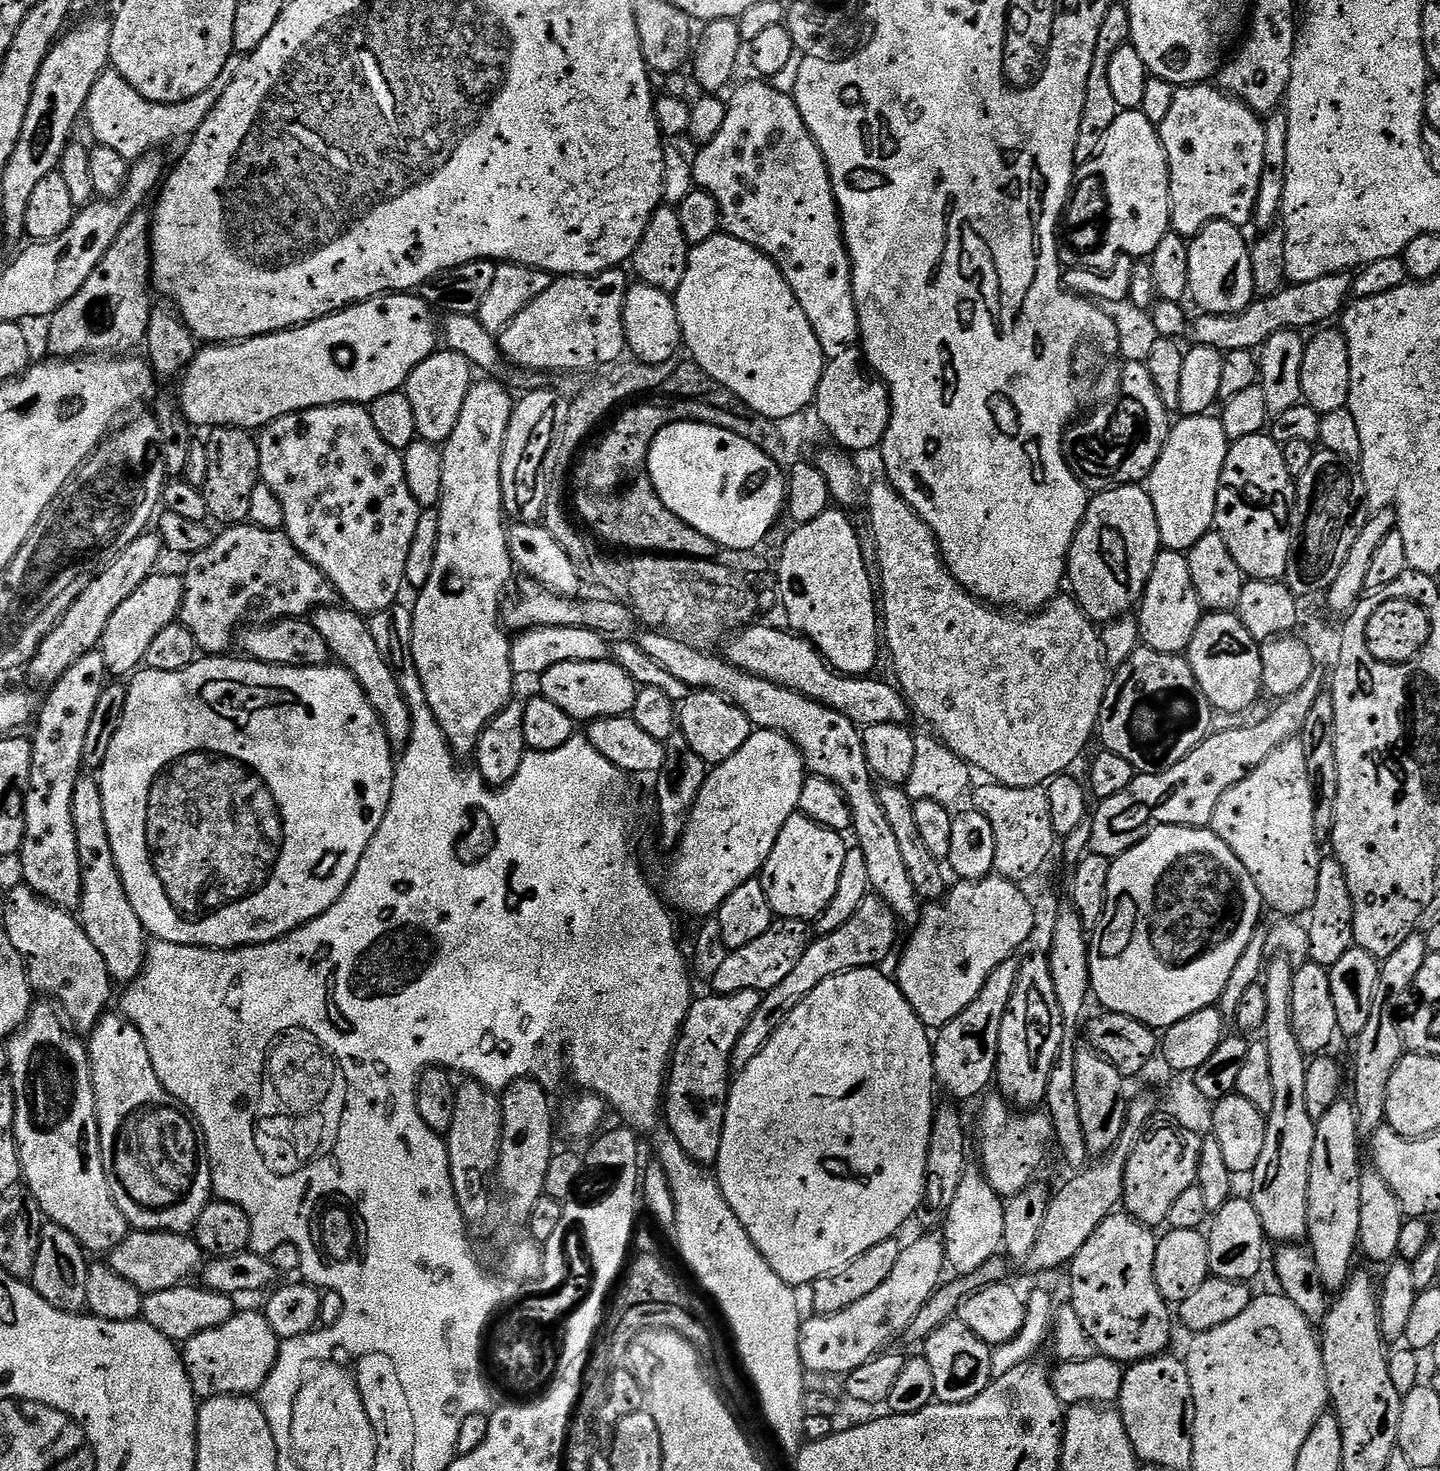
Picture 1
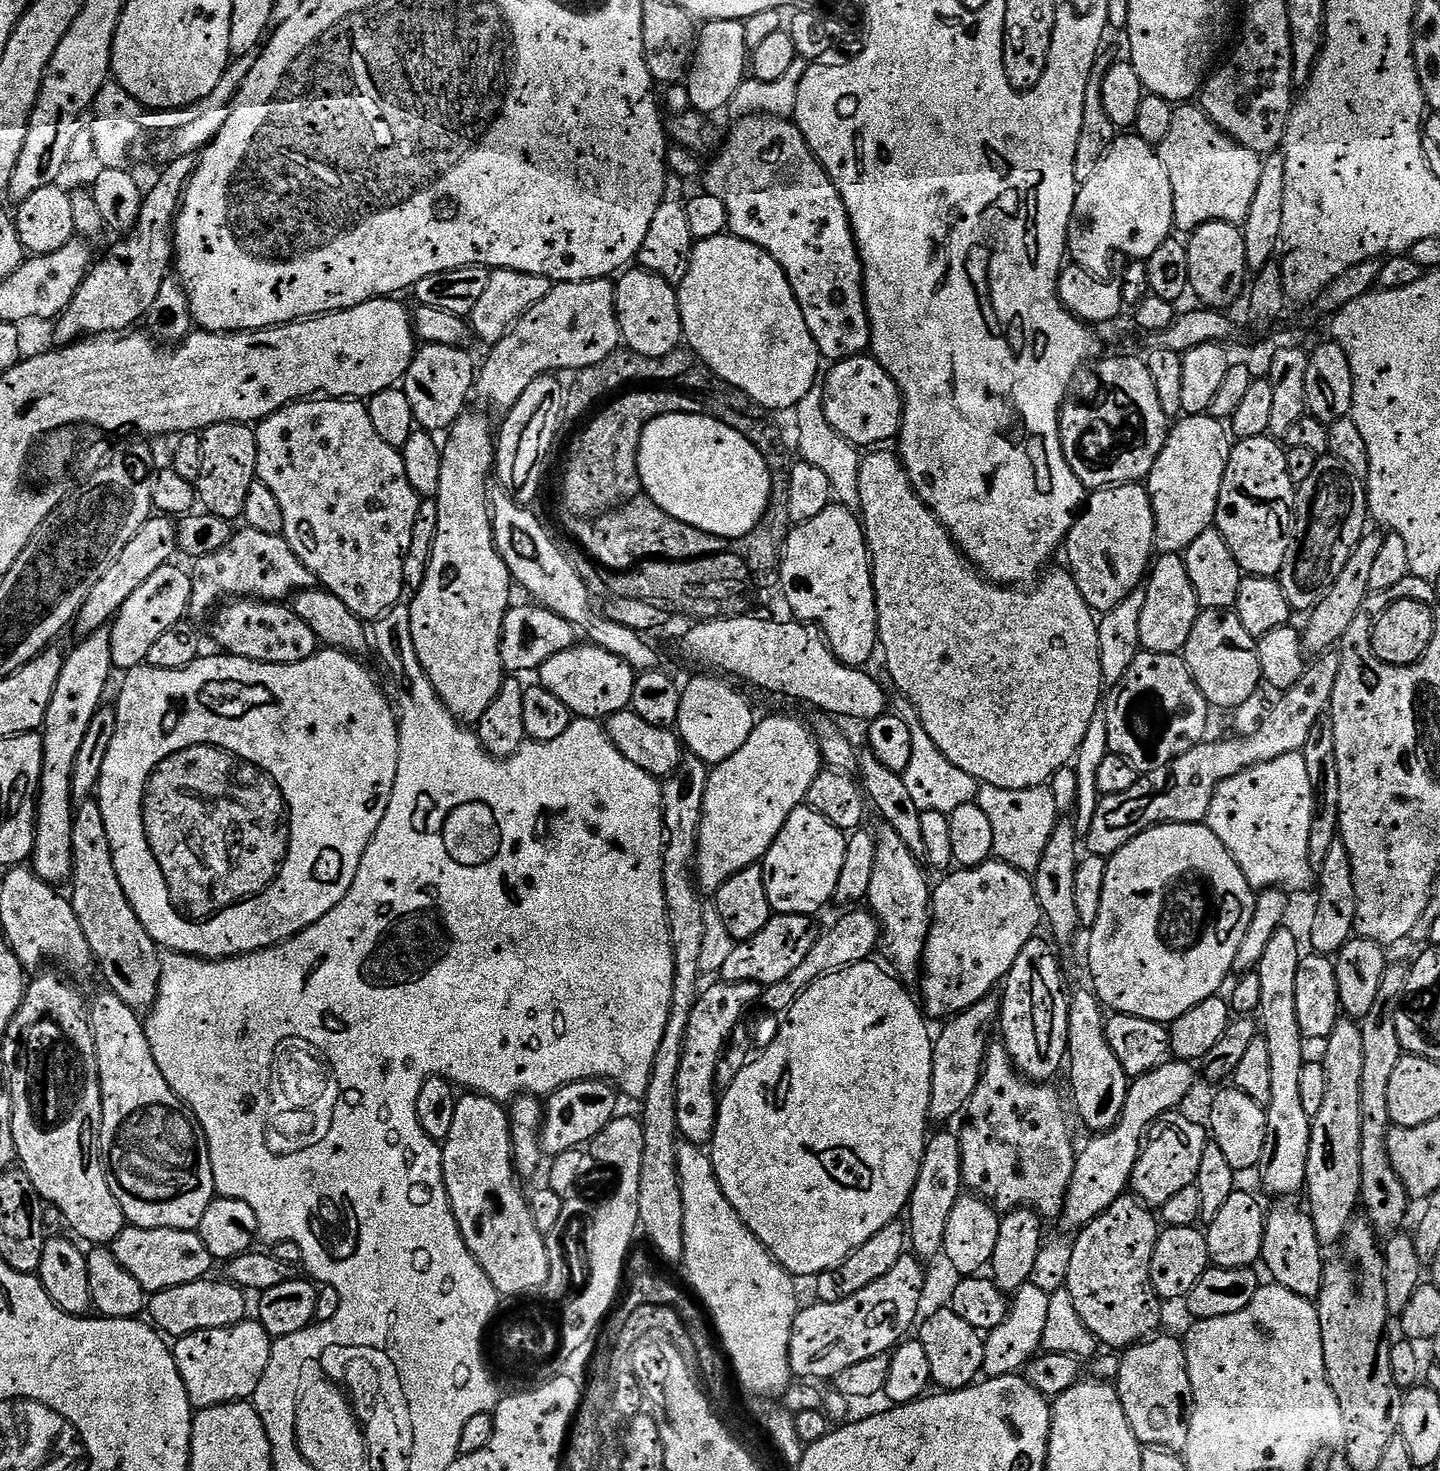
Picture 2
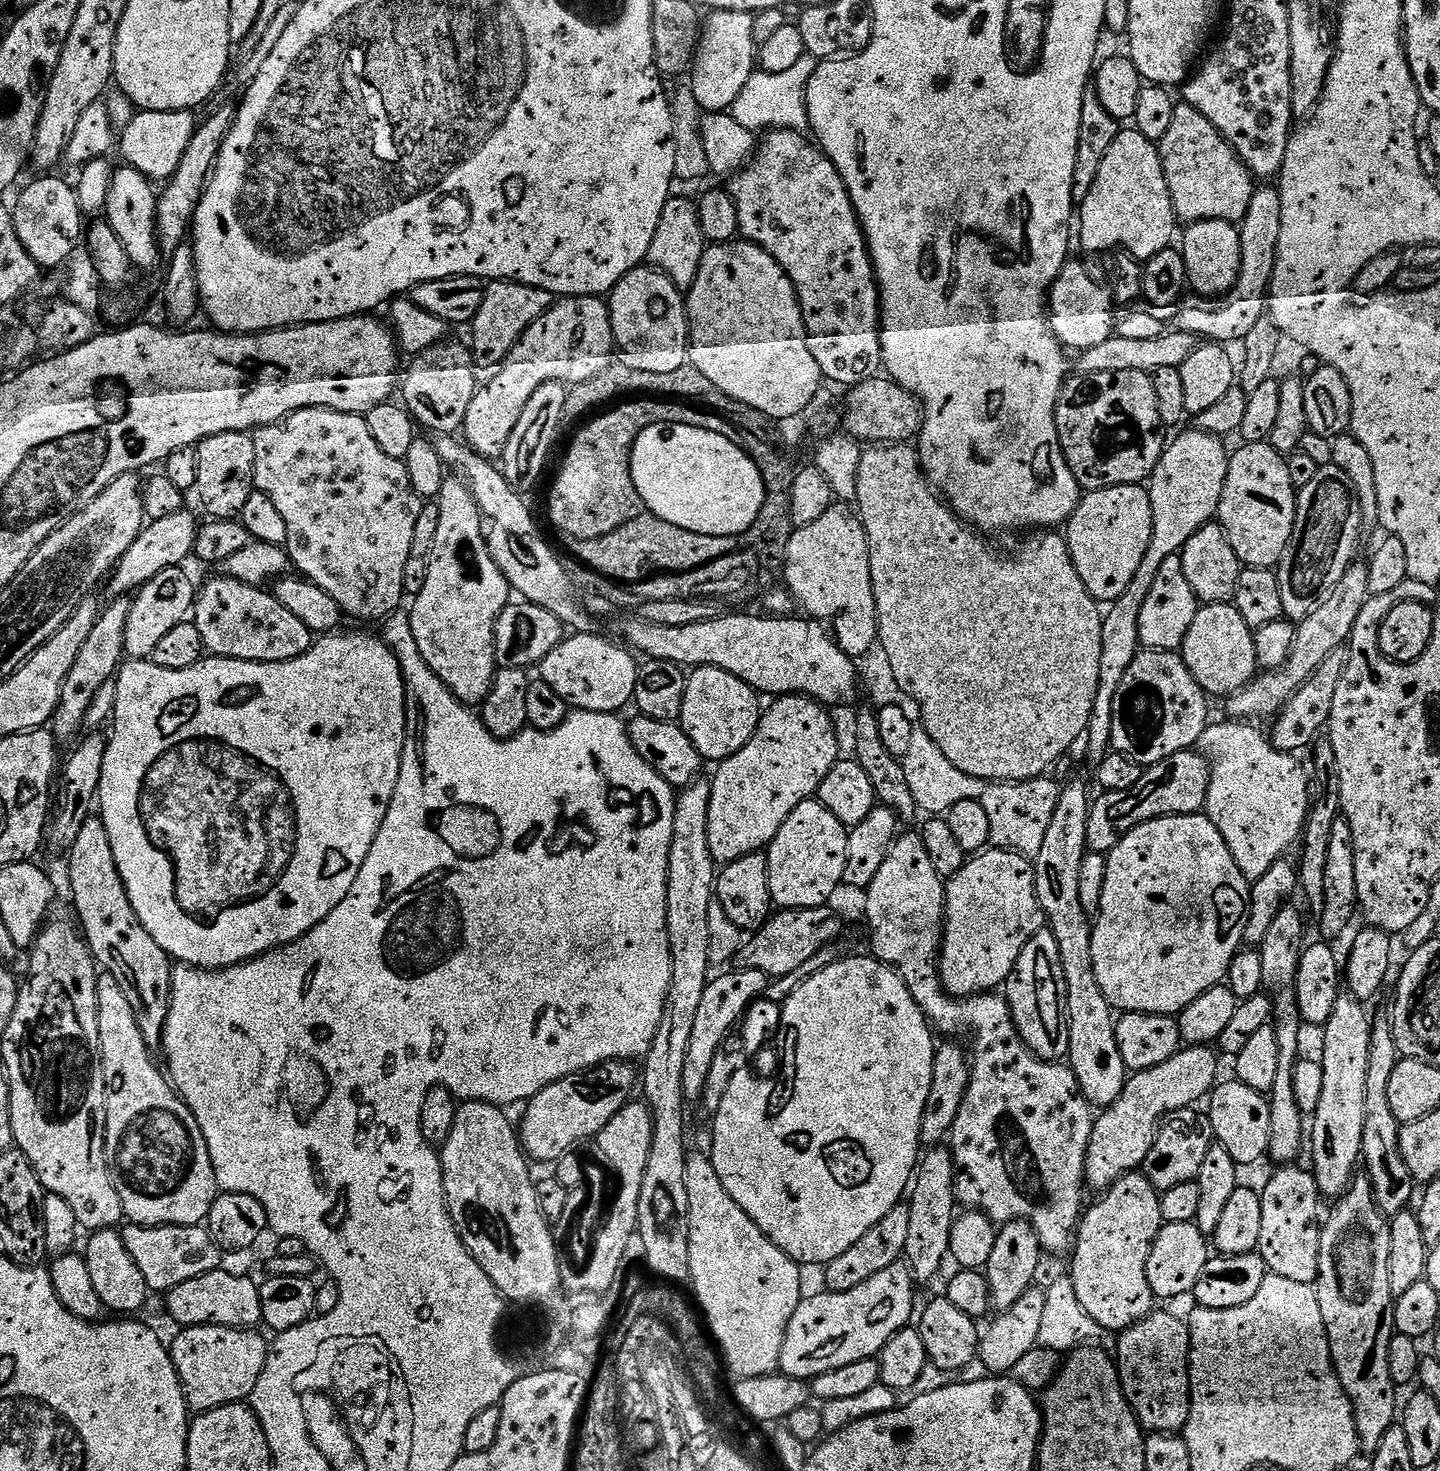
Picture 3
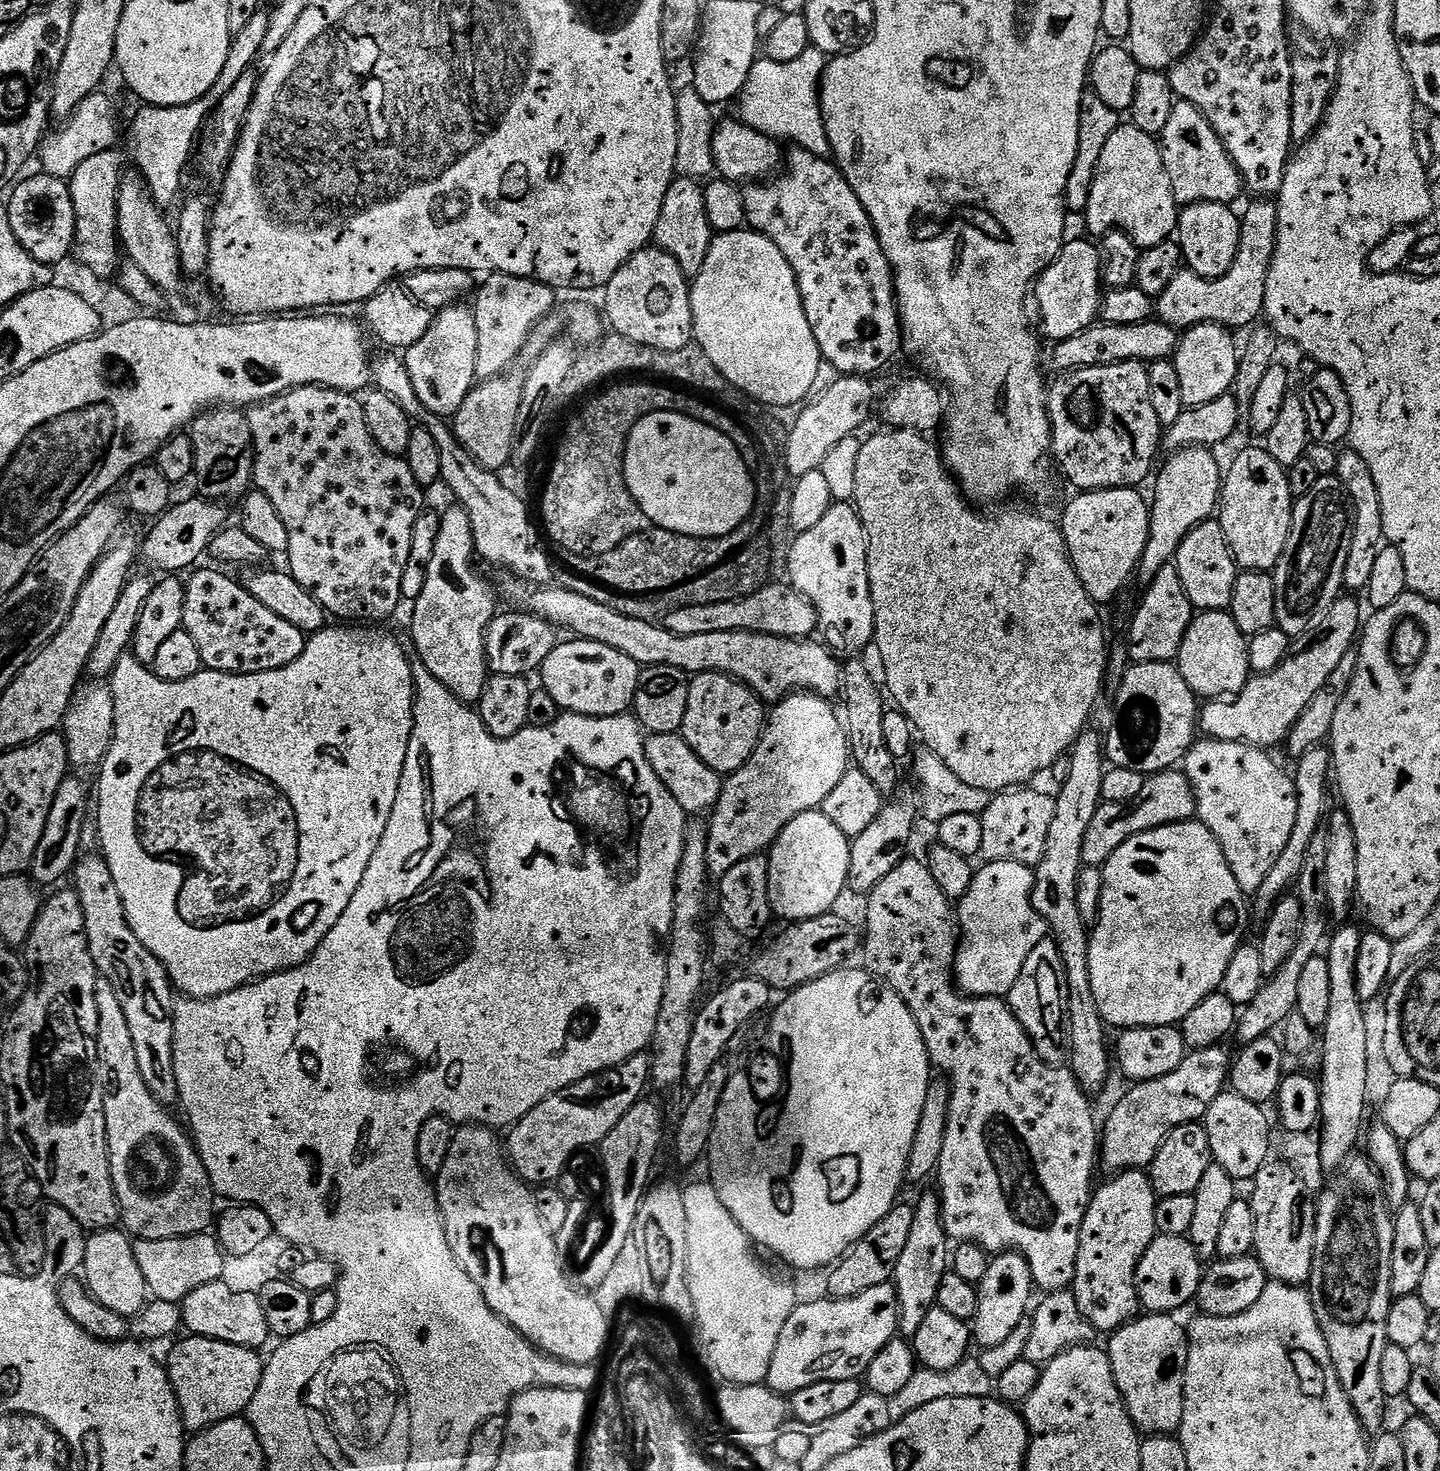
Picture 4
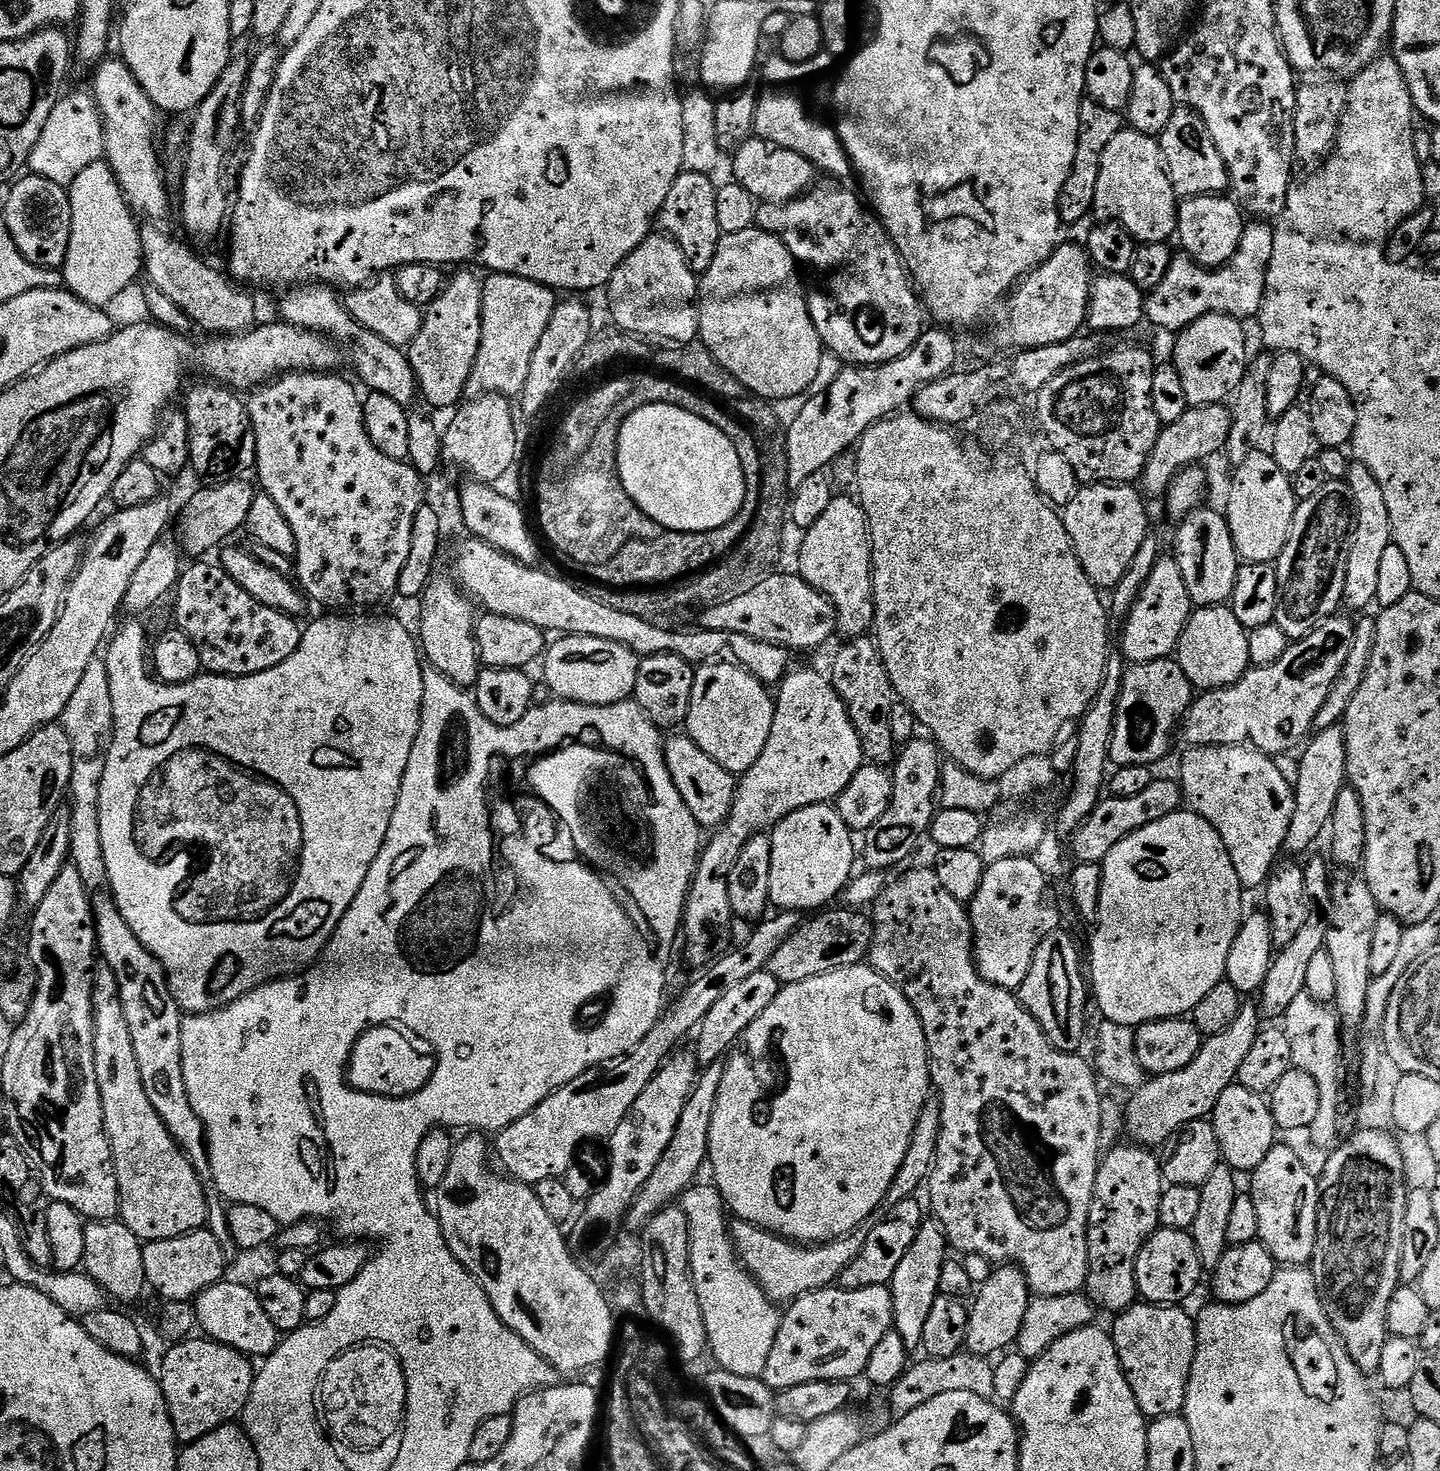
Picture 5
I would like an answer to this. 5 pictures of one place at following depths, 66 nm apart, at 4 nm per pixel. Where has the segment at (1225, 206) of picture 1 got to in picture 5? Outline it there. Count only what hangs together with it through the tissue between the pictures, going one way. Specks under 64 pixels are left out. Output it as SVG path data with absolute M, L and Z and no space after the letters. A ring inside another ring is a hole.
M1177 107L1176 113L1170 118L1170 126L1166 126L1166 130L1158 137L1158 148L1159 144L1162 163L1177 197L1219 196L1229 191L1230 181L1222 154L1218 154L1214 142L1201 127L1200 115L1192 109Z

